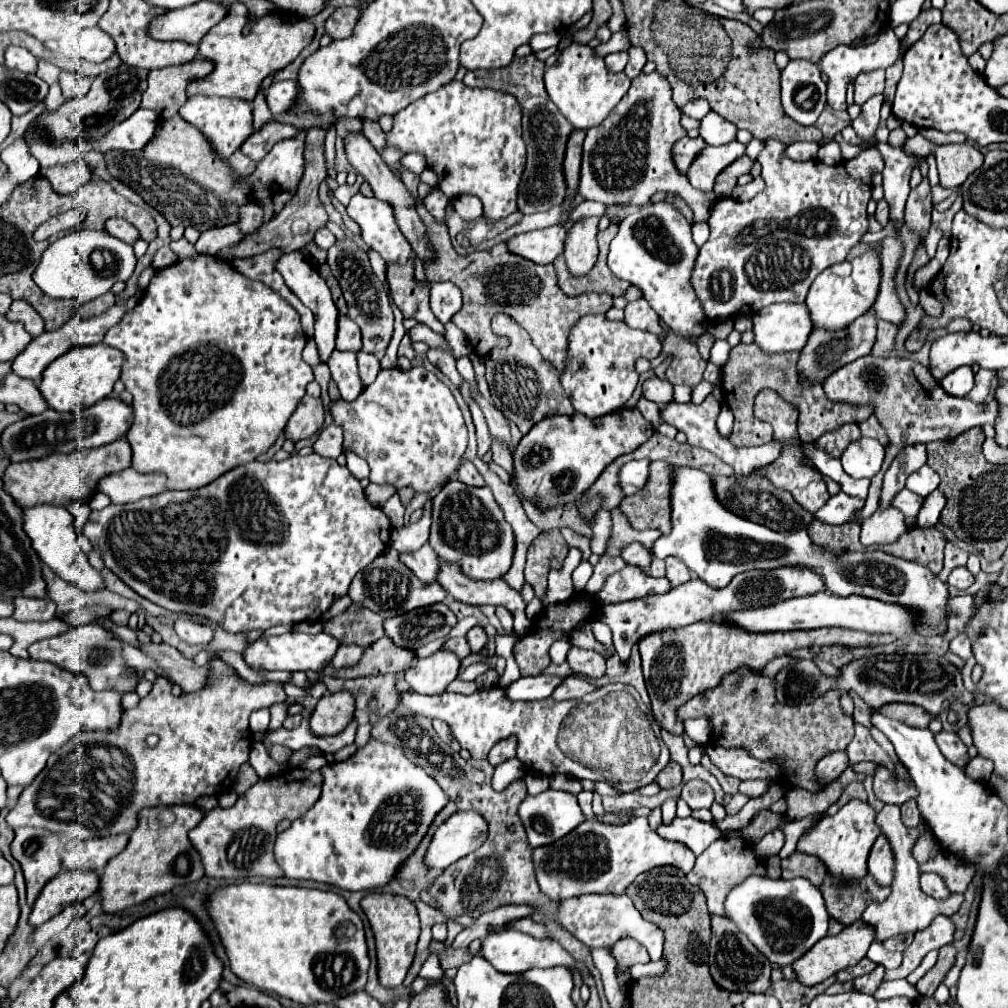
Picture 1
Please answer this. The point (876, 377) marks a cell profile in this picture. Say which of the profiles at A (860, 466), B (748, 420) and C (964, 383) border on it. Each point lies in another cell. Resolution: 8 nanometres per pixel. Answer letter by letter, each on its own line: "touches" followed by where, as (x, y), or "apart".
A: touches (882, 461)
B: touches (845, 402)
C: touches (948, 393)

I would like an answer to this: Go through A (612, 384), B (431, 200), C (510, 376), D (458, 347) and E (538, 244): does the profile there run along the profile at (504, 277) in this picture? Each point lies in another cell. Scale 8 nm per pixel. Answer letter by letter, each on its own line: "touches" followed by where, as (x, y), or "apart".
A: touches (569, 334)
B: touches (431, 214)
C: touches (526, 332)
D: touches (464, 335)
E: touches (524, 257)

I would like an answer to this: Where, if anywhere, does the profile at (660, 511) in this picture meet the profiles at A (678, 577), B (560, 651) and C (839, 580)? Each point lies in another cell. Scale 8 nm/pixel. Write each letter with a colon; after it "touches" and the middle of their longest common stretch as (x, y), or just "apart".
A: apart
B: apart
C: touches (669, 501)

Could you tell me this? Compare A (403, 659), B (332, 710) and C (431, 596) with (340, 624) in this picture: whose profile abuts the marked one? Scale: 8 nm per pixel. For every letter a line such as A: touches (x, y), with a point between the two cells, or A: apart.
A: touches (375, 641)
B: apart
C: touches (369, 609)

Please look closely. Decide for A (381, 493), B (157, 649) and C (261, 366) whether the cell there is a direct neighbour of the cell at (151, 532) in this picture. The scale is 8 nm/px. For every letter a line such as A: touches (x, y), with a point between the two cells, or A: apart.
A: touches (370, 502)
B: apart
C: touches (214, 479)

